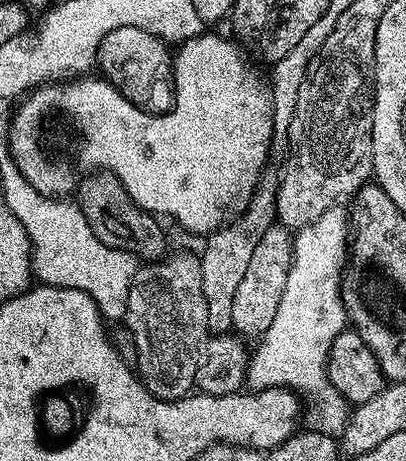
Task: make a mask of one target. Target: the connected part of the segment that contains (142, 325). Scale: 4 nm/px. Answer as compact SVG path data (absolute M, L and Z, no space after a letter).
M180 252L137 267L128 291L123 323L128 324L136 347L134 368L144 388L152 396L169 402L189 395L196 383L200 349L210 332L199 259Z

